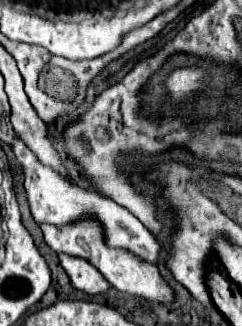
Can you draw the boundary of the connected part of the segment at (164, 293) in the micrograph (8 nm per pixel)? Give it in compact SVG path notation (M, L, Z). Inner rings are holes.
M77 219L75 223L67 223L67 225L41 223L41 231L45 235L45 241L47 241L47 245L53 251L75 255L75 257L83 257L83 259L91 261L115 289L119 289L123 293L129 293L129 295L137 295L137 297L149 299L149 301L173 303L175 301L173 291L165 283L165 279L161 277L159 269L153 263L143 261L141 257L137 257L131 251L109 247L107 241L105 241L105 233L101 229L103 229L103 225L97 219Z

